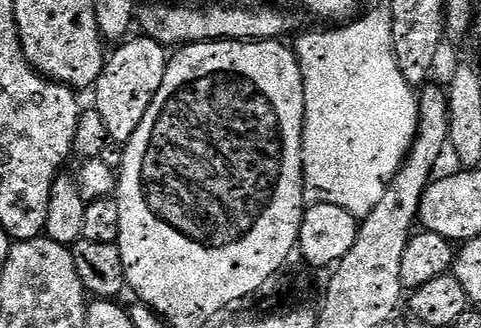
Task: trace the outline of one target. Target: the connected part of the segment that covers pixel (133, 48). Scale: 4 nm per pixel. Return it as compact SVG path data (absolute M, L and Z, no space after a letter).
M141 34L121 41L115 48L118 49L107 55L100 78L94 83L92 108L104 121L109 143L124 146L132 134L136 134L140 122L144 122L144 114L148 114L148 106L152 106L152 98L156 98L156 90L160 90L160 82L164 82L168 50L160 42Z

